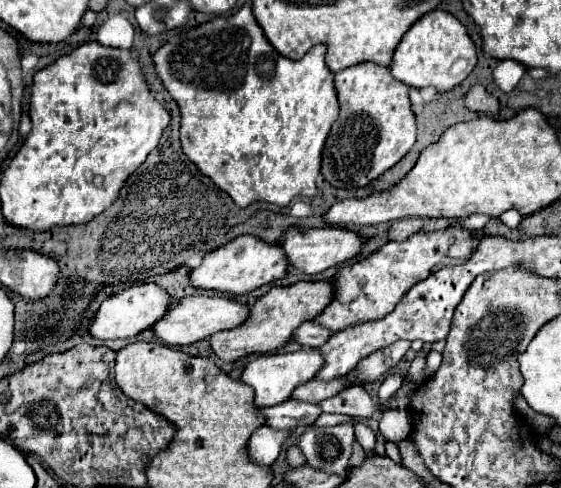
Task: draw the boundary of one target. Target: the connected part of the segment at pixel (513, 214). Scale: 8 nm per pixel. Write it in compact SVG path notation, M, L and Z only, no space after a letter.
M511 209L499 216L499 219L509 228L516 228L522 222L524 216L520 215L518 211Z

